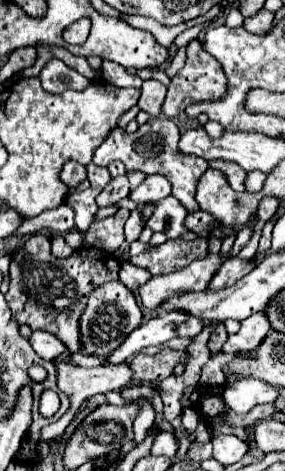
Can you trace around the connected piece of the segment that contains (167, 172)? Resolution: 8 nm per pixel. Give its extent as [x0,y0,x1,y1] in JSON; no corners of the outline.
[92,117,208,213]

